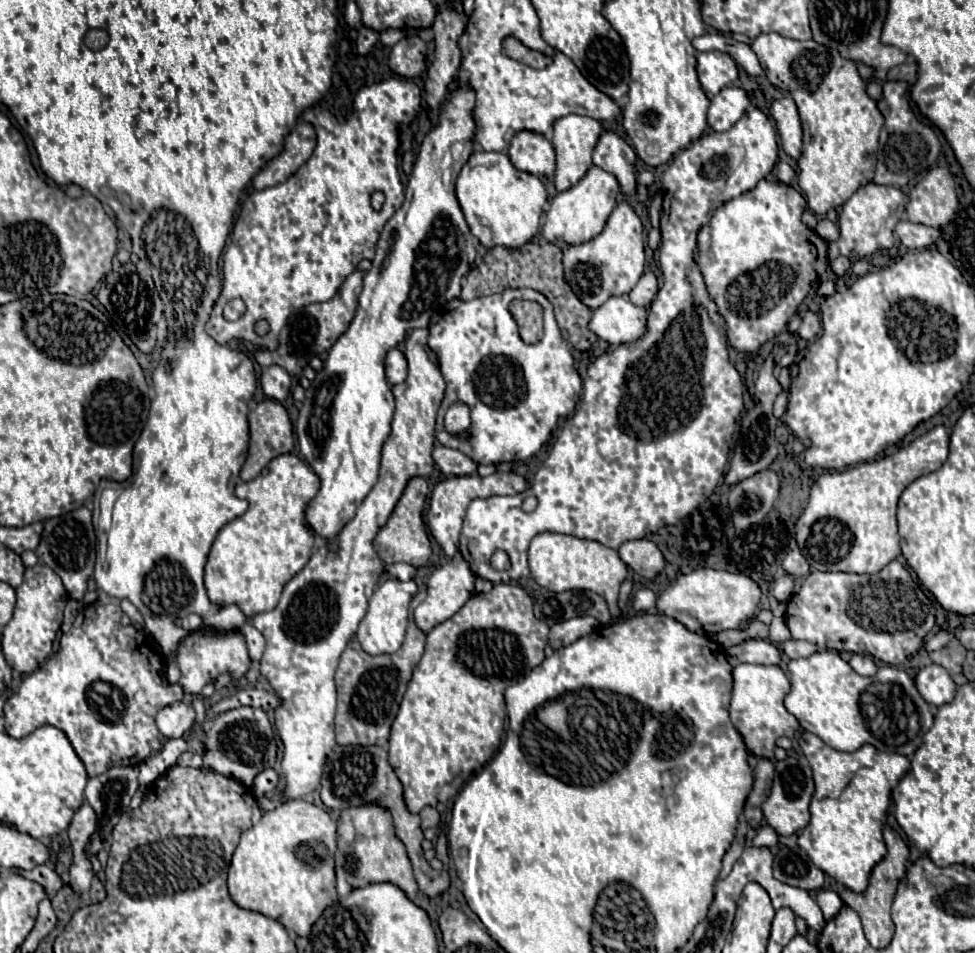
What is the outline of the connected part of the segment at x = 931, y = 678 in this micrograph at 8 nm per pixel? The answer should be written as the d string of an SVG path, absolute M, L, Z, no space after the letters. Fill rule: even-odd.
M928 664L916 674L916 688L920 696L932 706L942 706L956 694L956 684L952 682L950 674L938 664Z

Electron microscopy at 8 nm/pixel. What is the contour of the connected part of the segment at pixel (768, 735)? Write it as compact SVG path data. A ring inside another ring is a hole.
M738 664L732 670L734 690L730 700L730 718L744 738L748 752L758 758L774 758L776 738L794 734L800 730L798 720L784 708L784 696L790 692L790 680L780 666L756 666L756 664Z

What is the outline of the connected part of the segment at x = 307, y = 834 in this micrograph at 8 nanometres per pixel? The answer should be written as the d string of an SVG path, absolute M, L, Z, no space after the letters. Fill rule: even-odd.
M306 800L284 802L240 836L228 870L230 896L240 908L274 918L296 936L308 936L324 908L338 898L334 852L336 822L330 814Z

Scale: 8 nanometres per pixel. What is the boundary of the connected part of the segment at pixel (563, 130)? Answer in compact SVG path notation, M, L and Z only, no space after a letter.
M568 114L564 118L558 118L554 122L554 136L552 144L556 150L556 170L554 170L554 186L558 192L568 190L574 186L592 166L592 150L602 134L602 126L598 120L588 118L588 116L578 116L578 114Z

